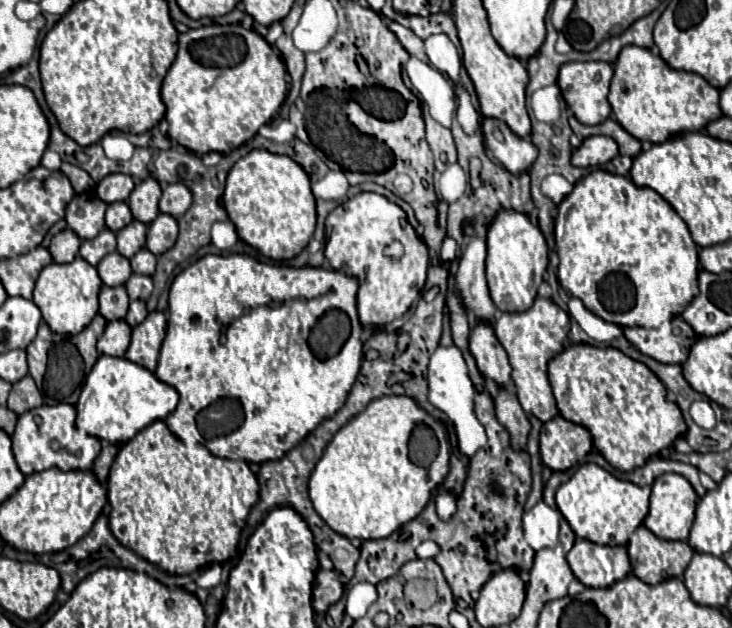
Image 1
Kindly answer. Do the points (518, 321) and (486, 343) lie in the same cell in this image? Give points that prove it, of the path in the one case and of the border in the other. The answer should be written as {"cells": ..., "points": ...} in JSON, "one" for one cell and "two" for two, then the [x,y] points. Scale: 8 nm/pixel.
{"cells":"two","points":[[492,324],[495,337],[498,337],[500,344],[502,344],[503,349],[506,350],[508,355],[511,366],[512,386]]}

